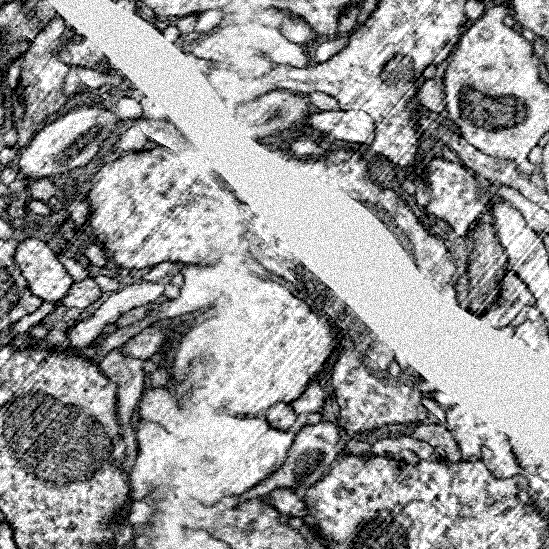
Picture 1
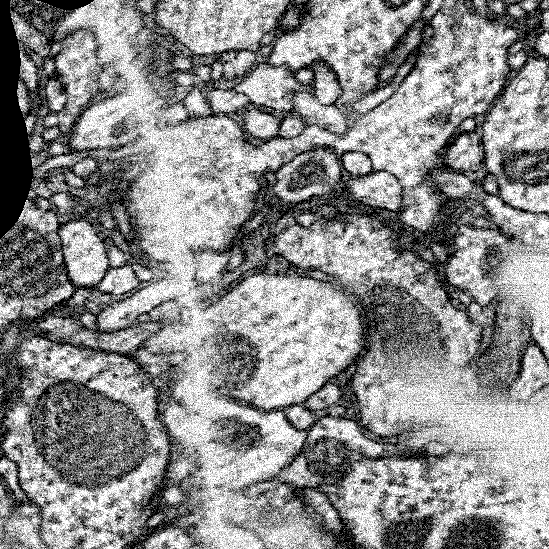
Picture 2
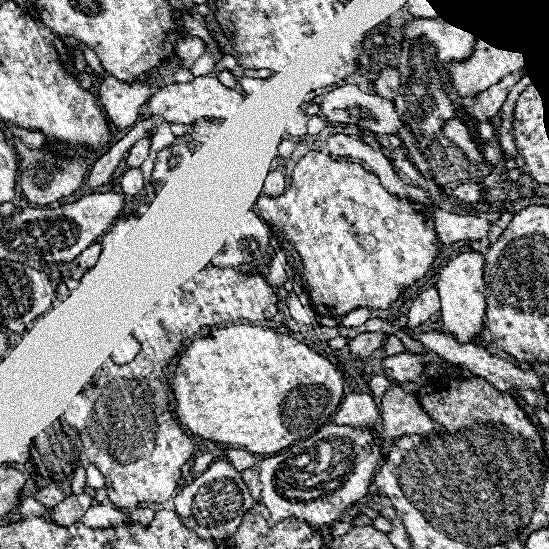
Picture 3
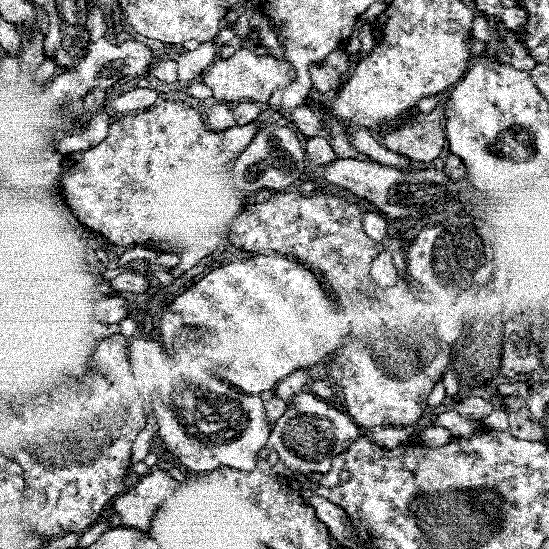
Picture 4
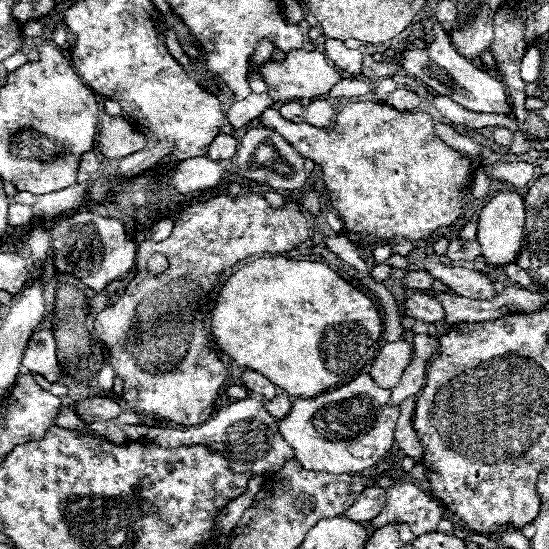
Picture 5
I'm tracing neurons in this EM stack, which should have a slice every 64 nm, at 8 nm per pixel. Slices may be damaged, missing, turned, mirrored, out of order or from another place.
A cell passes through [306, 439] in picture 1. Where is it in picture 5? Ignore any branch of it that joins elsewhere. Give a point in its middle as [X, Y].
[246, 435]

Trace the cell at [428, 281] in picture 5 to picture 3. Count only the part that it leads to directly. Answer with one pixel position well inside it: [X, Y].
[362, 346]

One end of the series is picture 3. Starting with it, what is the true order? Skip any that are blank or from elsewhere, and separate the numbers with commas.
3, 4, 5, 2, 1

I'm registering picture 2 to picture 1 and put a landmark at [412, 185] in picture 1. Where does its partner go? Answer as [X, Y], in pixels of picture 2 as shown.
[436, 256]

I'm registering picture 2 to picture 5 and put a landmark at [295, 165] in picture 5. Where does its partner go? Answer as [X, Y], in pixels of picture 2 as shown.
[285, 178]

